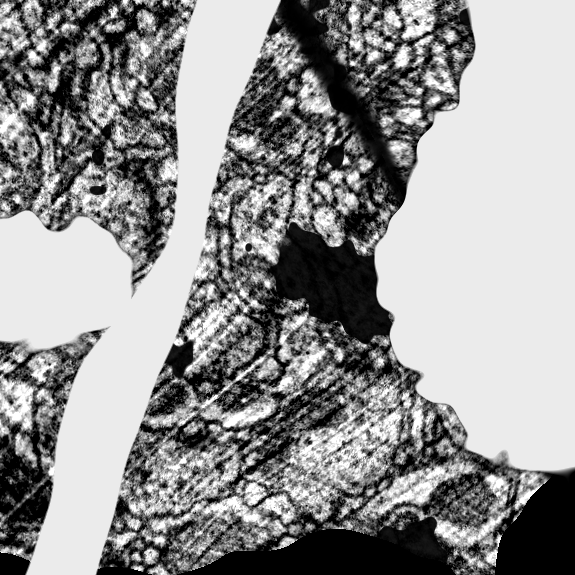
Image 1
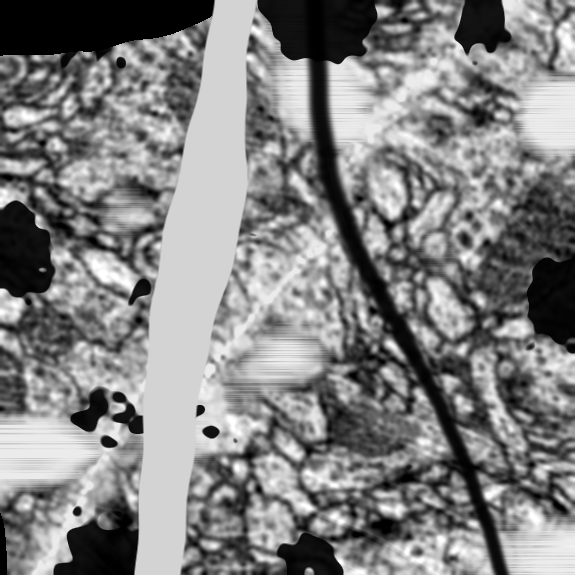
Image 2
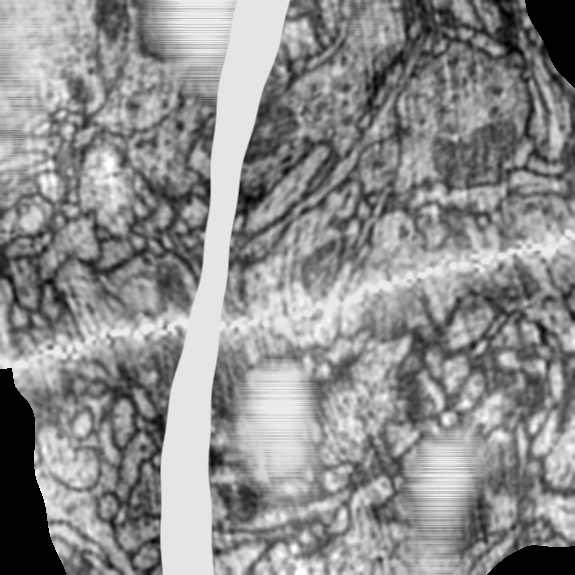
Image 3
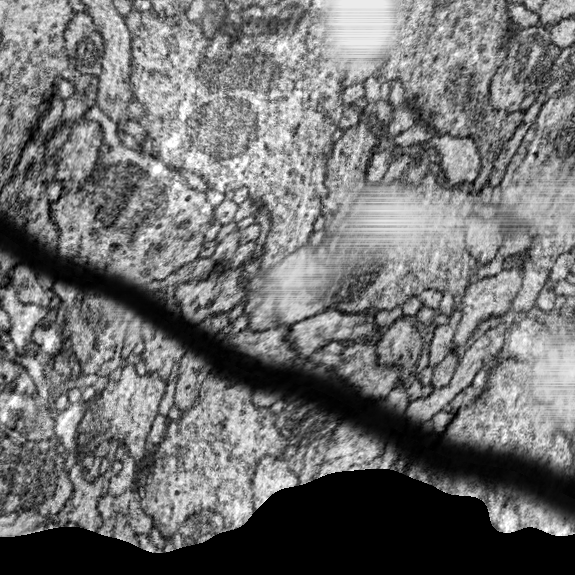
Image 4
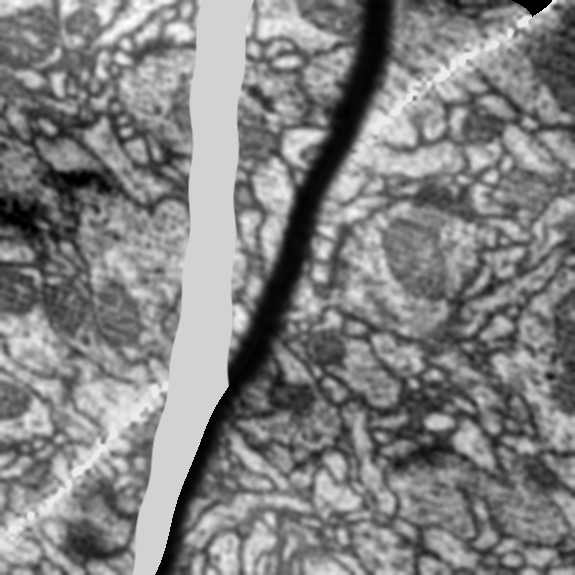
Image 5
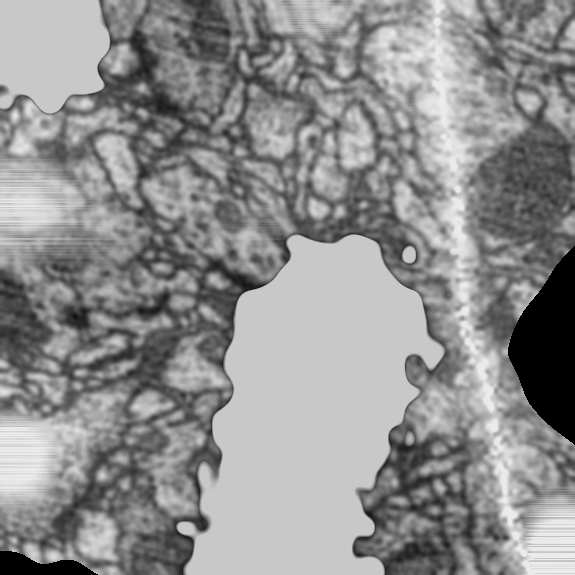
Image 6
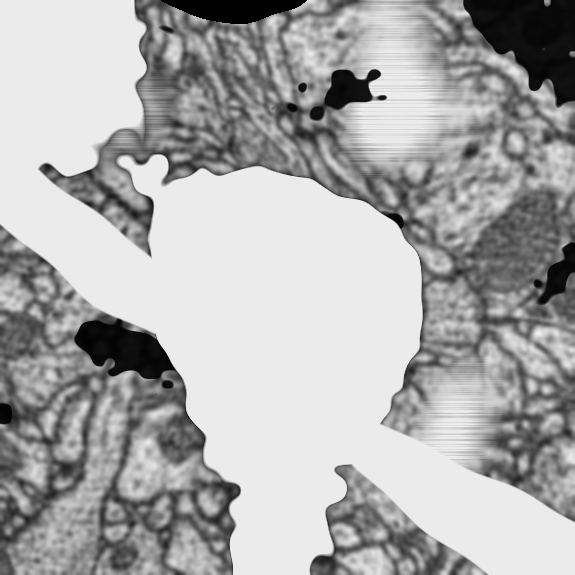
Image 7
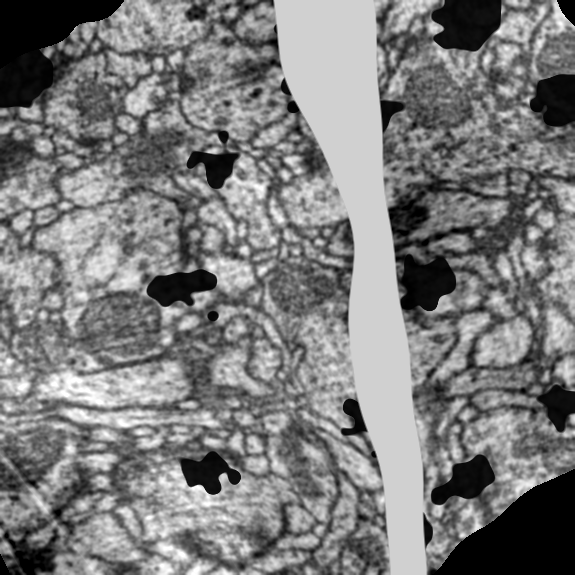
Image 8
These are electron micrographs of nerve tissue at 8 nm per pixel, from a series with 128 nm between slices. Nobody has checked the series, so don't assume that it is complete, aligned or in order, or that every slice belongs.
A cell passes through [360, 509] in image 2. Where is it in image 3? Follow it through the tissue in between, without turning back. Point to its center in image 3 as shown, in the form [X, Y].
[19, 318]

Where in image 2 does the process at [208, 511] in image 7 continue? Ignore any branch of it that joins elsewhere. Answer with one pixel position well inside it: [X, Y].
[286, 443]

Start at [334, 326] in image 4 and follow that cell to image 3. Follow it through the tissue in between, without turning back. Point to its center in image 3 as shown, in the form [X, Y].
[288, 191]

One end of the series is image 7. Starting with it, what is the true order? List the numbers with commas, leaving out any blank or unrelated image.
7, 6, 2, 3, 1, 5, 8, 4

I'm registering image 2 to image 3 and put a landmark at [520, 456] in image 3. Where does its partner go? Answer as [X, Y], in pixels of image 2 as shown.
[520, 146]

